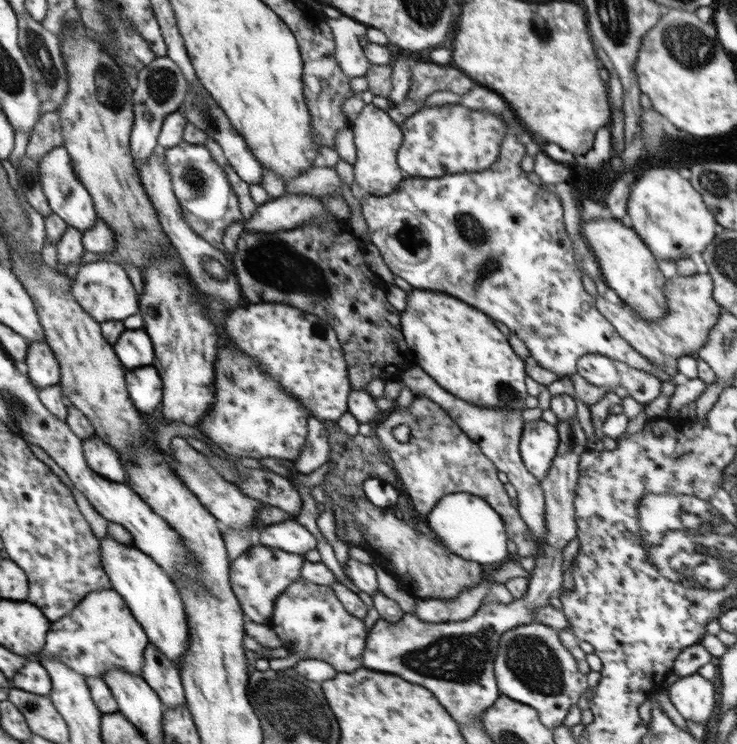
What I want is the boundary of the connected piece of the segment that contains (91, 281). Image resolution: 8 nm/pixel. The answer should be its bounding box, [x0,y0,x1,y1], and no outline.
[71,259,139,323]

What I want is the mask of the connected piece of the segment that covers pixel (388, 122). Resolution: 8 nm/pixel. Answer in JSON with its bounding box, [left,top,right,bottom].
[352,103,406,196]

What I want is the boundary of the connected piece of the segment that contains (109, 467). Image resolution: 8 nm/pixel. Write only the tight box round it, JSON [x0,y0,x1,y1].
[83,436,130,487]

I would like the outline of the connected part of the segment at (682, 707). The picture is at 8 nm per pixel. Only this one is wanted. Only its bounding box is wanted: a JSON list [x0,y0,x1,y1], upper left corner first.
[666,674,716,726]

